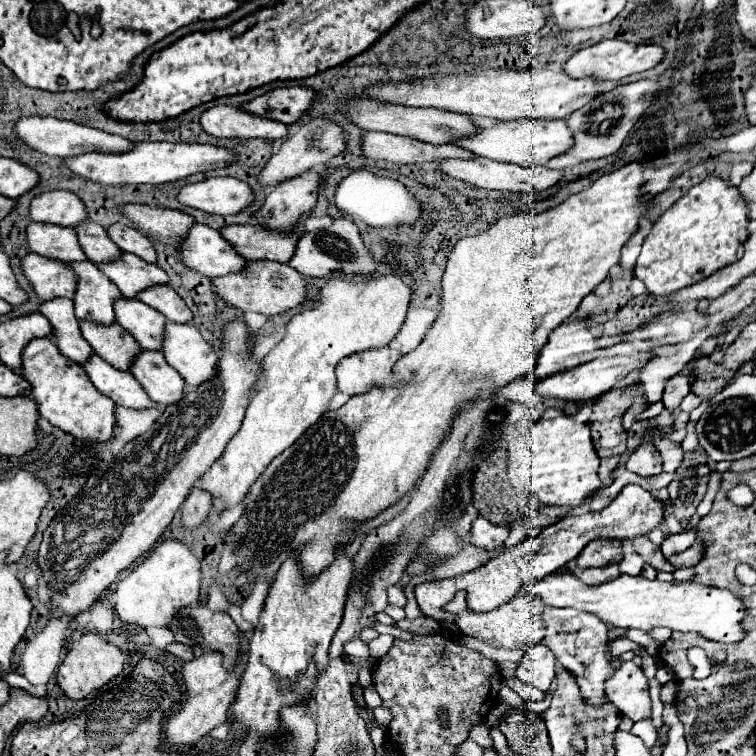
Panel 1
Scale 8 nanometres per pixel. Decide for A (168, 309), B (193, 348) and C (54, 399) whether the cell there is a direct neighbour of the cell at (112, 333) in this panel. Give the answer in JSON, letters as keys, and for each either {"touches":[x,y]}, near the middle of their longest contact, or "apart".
{"A":"apart","B":"apart","C":"apart"}

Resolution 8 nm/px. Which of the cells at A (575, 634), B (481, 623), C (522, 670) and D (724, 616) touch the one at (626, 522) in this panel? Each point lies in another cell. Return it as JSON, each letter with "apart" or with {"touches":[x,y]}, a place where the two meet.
{"A":"apart","B":{"touches":[450,612]},"C":"apart","D":{"touches":[534,580]}}

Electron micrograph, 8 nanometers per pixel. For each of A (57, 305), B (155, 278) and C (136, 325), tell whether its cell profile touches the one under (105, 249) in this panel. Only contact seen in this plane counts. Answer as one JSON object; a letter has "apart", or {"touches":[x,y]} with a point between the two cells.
{"A":"apart","B":{"touches":[110,261]},"C":"apart"}

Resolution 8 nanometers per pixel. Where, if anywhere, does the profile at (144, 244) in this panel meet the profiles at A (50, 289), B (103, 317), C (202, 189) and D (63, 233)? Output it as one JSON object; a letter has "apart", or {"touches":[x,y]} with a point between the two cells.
{"A":"apart","B":"apart","C":"apart","D":"apart"}

